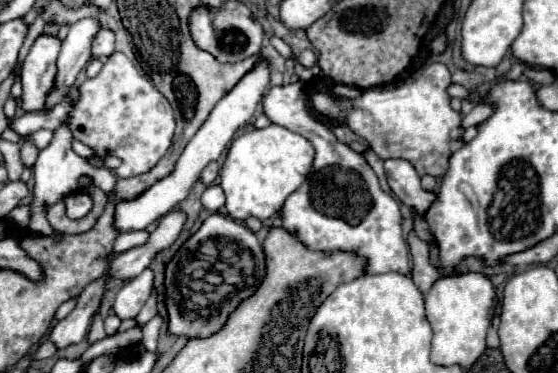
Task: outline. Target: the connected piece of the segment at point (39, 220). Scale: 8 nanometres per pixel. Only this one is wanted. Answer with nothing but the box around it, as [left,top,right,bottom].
[29,125,115,235]

